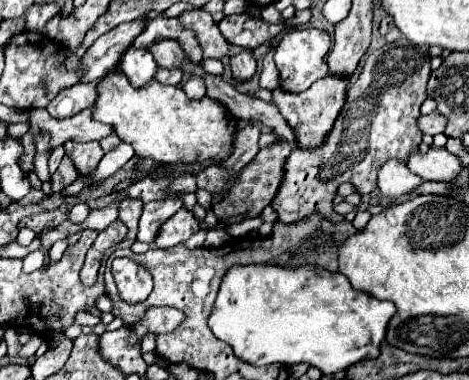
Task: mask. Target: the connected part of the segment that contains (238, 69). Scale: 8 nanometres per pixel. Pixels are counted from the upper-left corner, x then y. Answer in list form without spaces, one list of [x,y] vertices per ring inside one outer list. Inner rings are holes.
[[[242,49],[238,55],[234,55],[230,59],[230,65],[232,65],[232,75],[238,81],[250,79],[254,75],[254,71],[256,71],[256,61],[252,57],[252,51],[246,51],[246,49]]]

